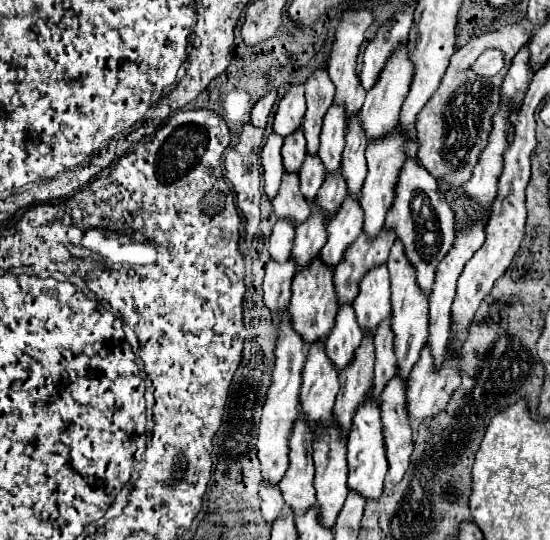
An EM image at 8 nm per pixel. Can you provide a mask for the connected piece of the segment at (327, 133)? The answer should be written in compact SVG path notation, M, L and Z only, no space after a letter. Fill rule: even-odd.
M332 104L324 116L324 126L320 134L320 148L318 156L324 162L328 172L340 168L342 150L344 150L344 134L346 134L346 114L344 106Z

